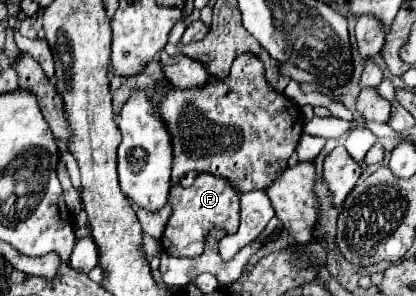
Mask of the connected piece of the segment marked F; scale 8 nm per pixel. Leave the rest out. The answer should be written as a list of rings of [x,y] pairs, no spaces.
[[[200,173],[190,187],[176,185],[170,189],[172,215],[162,235],[162,247],[172,257],[198,257],[204,251],[204,233],[208,225],[220,223],[228,229],[228,235],[235,234],[240,221],[240,193],[224,181],[224,177],[212,177],[210,173]]]

